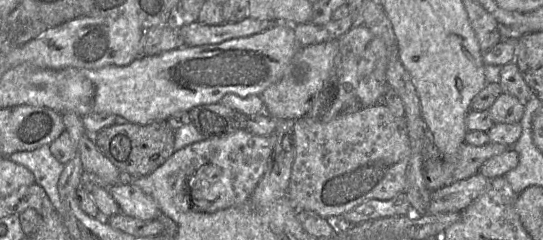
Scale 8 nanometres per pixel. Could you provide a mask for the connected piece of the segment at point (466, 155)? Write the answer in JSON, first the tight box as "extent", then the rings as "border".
{"extent":[423,142,512,191],"border":[[[489,142],[476,147],[463,143],[456,156],[443,156],[430,143],[424,148],[423,177],[430,191],[440,189],[454,182],[467,179],[478,173],[480,167],[490,158],[500,155],[512,146]]]}

